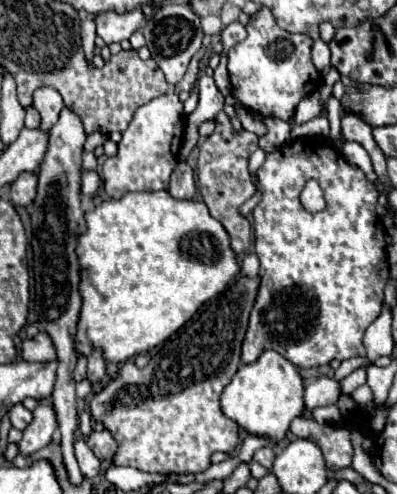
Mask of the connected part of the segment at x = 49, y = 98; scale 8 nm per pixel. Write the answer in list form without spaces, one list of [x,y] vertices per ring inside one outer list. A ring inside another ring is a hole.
[[[42,87],[42,89],[34,91],[34,103],[32,103],[32,107],[42,117],[40,119],[40,129],[50,131],[50,127],[58,121],[64,103],[62,103],[62,97],[60,97],[58,91],[54,91],[50,87]]]

